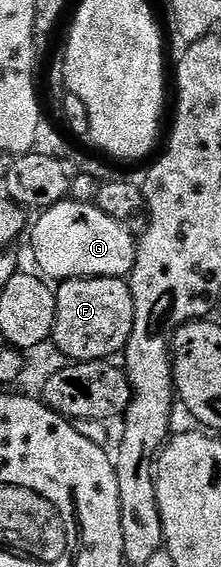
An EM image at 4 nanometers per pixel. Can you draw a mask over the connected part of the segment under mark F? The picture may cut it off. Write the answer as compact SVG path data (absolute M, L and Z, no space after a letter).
M67 279L59 282L54 296L56 301L56 321L52 343L58 346L62 355L67 355L67 360L87 363L93 359L109 360L114 354L125 352L126 342L132 333L134 324L134 302L130 292L129 282L120 279Z

